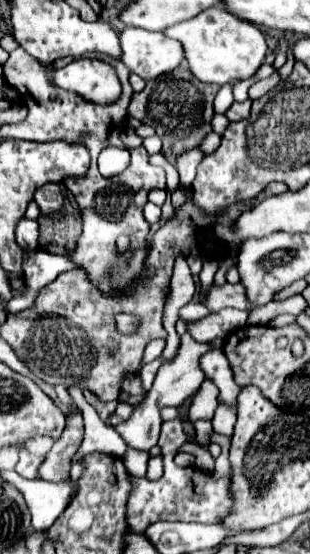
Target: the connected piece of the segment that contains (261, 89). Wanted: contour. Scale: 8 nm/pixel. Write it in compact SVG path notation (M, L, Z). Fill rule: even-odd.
M273 74L273 78L267 80L259 80L249 88L249 100L257 100L261 96L265 96L271 88L275 88L279 84L279 74Z

